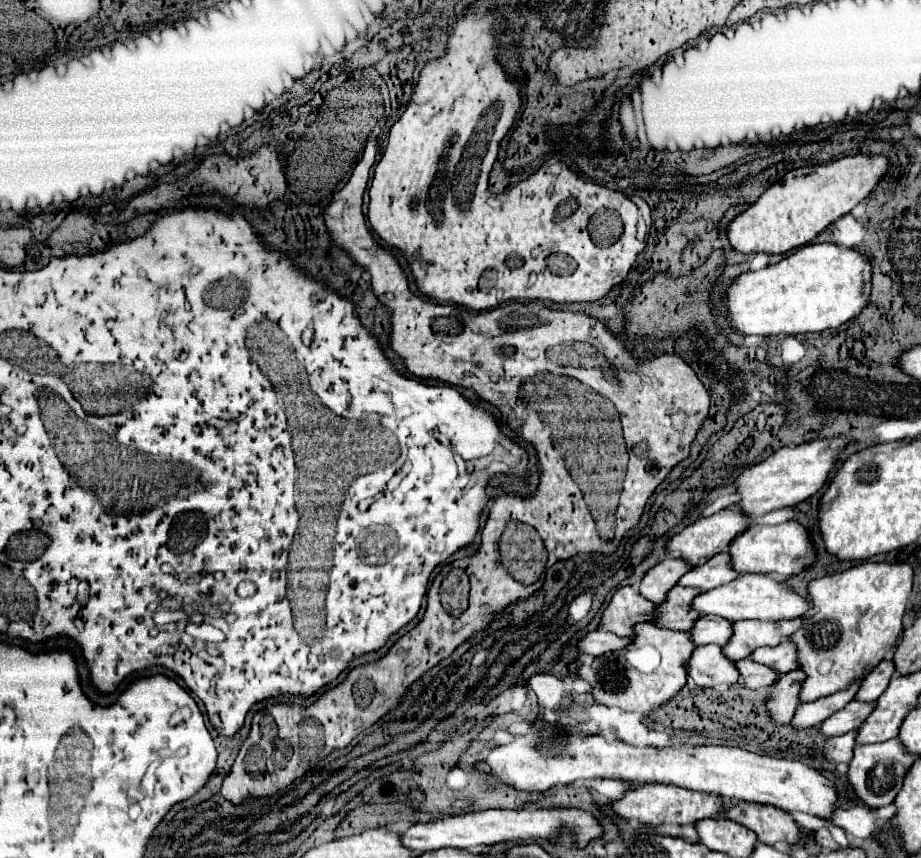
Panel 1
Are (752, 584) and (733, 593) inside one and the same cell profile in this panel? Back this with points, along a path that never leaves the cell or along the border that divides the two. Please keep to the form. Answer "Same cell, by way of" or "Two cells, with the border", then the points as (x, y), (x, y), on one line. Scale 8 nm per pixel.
Same cell, by way of (752, 592)

